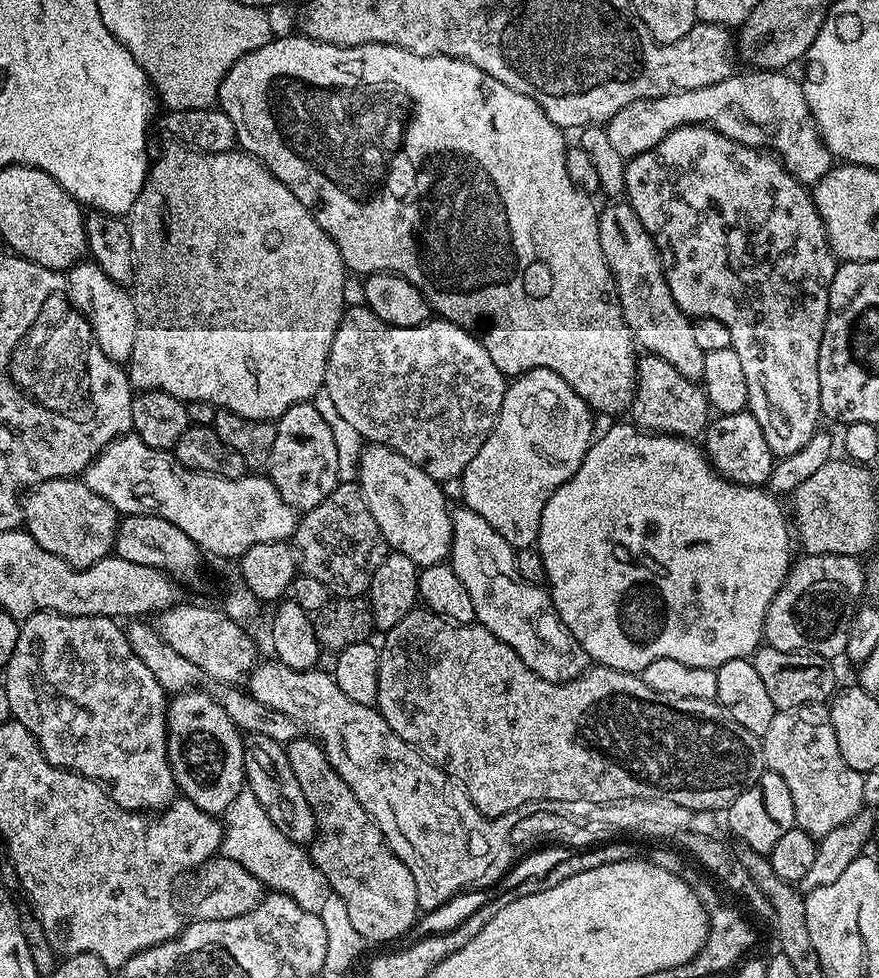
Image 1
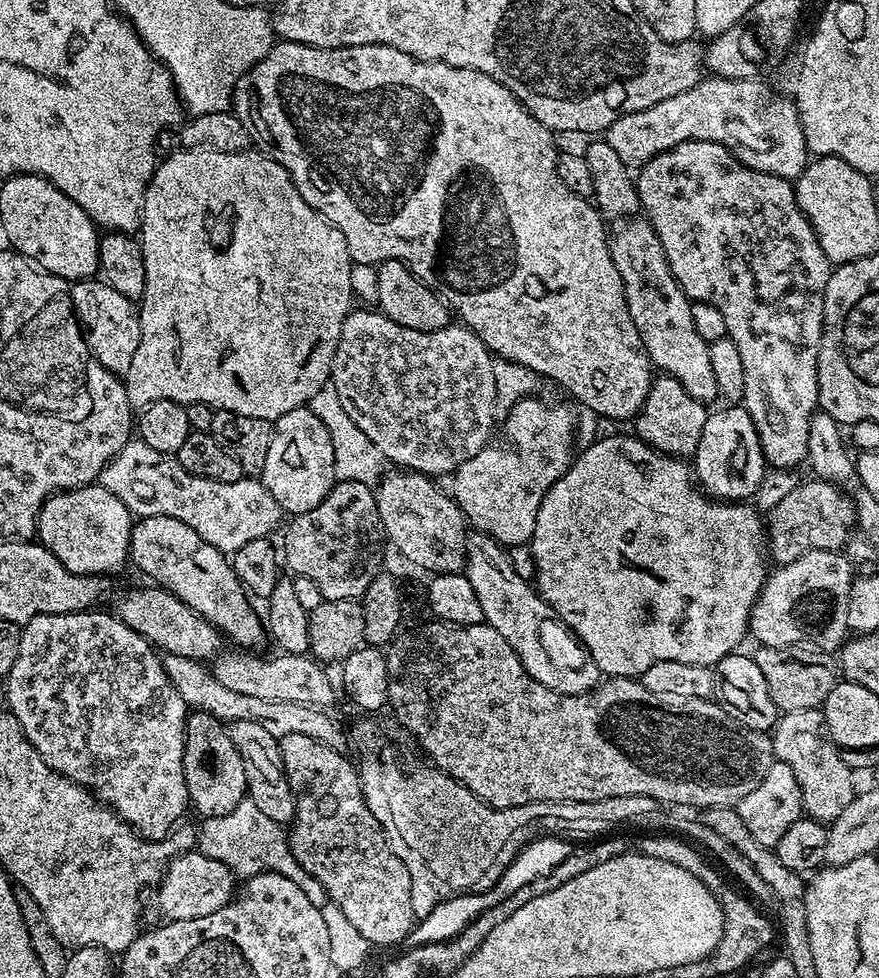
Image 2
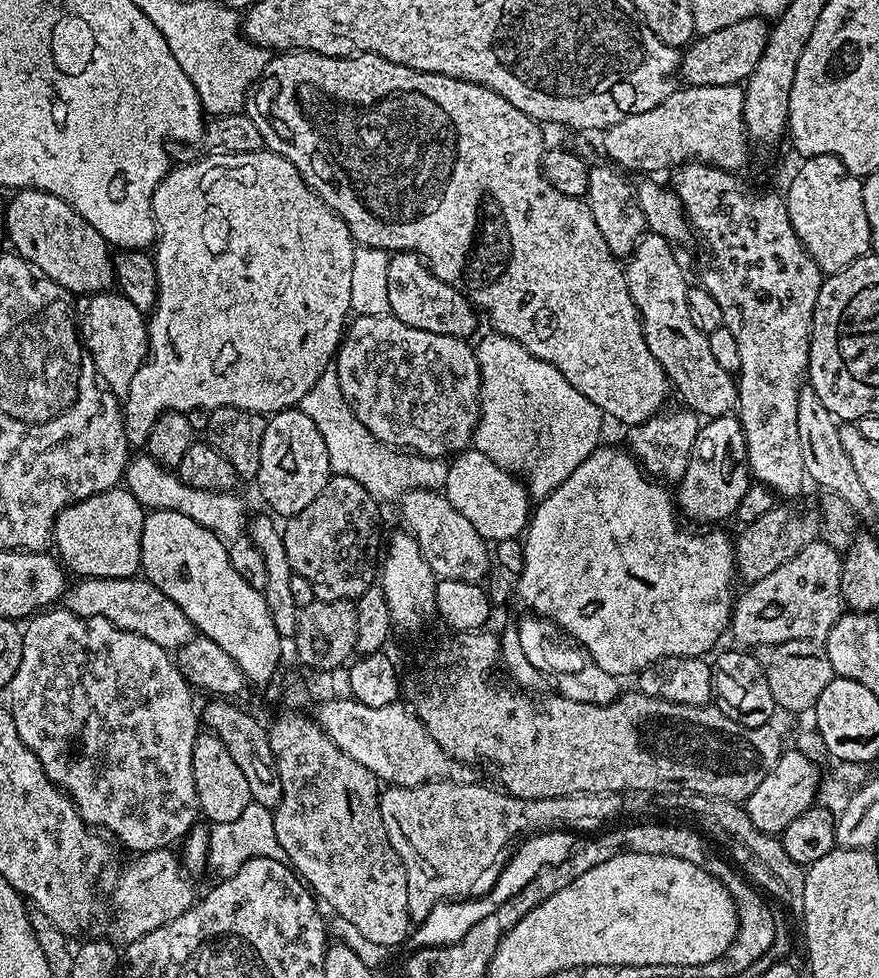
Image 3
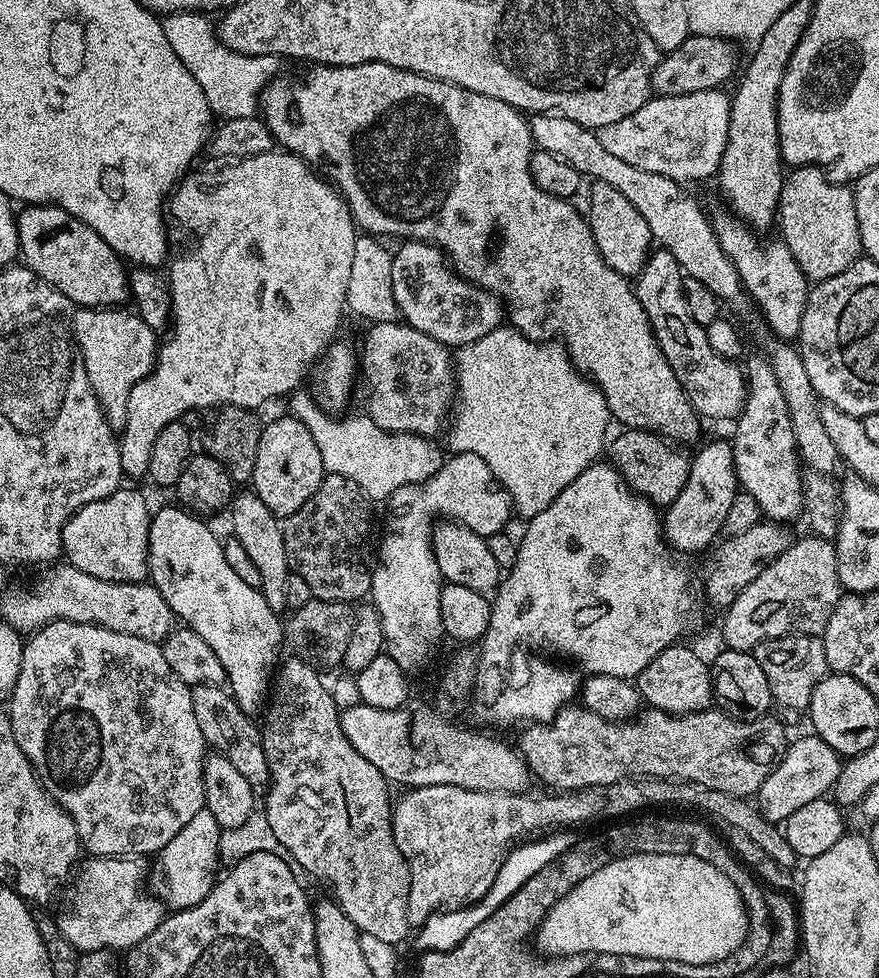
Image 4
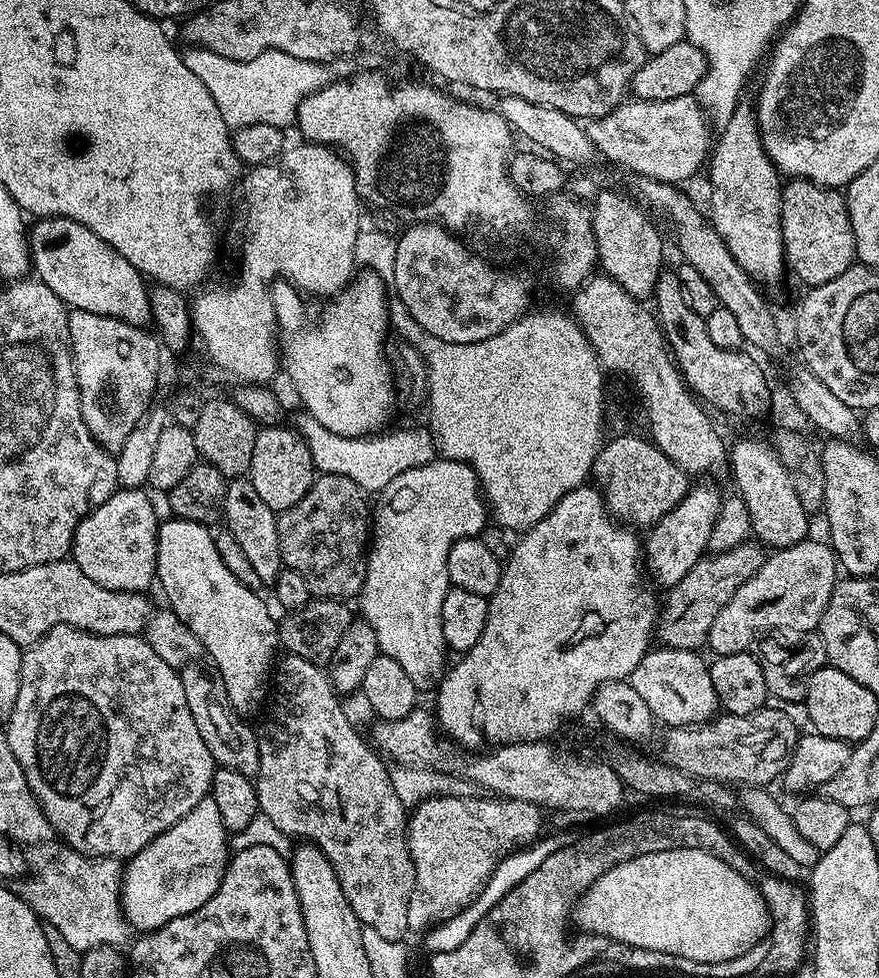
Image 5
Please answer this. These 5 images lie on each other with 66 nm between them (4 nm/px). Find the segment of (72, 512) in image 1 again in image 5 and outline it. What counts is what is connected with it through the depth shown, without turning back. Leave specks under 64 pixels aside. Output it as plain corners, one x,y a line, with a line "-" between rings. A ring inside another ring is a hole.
120,488
110,498
106,498
106,502
95,505
92,511
80,520
80,525
76,528
76,533
72,539
72,550
70,559
76,563
82,570
82,574
86,574
86,578
94,578
94,582
98,582
98,586
106,586
106,590
122,590
123,592
143,592
149,591
148,587
153,587
156,580
156,555
158,554
158,538
156,537
156,529
158,527
158,519
156,520
156,508
152,505
152,500
147,496
144,488

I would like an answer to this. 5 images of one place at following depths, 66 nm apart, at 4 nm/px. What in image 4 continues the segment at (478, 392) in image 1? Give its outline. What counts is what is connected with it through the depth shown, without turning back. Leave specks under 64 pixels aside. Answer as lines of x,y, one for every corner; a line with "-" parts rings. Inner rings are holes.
400,322
373,323
372,328
364,336
364,349
359,349
358,364
362,369
362,384
368,387
368,397
364,404
366,415
384,431
401,432
402,434
422,435
431,438
439,437
446,428
450,409
454,404
456,390
456,373
454,371
454,356
448,345
440,344
430,338
425,332
414,330
410,325

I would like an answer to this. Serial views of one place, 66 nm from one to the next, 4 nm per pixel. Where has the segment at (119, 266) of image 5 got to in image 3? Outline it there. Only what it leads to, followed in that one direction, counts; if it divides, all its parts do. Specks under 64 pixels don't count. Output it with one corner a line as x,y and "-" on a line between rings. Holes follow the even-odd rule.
22,188
15,193
16,196
8,204
4,212
4,224
8,227
8,236
12,239
11,247
17,256
36,265
36,271
46,274
58,286
73,294
87,294
102,292
113,287
112,257
110,245
82,218
82,214
75,212
62,198
54,198
54,194
46,194
37,188

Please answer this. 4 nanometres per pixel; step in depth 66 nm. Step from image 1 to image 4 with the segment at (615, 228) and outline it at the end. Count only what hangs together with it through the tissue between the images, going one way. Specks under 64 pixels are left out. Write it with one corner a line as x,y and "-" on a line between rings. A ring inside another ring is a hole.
657,247
644,263
640,275
635,277
636,297
638,302
642,302
642,310
646,310
646,318
658,346
662,354
666,354
666,362
670,362
670,370
674,370
674,378
678,378
696,415
701,418
709,416
712,420
735,421
743,412
748,397
745,369
735,360
727,360
722,358
722,354
714,354
704,333
705,325
690,318
690,310
686,310
684,297
684,277
674,254

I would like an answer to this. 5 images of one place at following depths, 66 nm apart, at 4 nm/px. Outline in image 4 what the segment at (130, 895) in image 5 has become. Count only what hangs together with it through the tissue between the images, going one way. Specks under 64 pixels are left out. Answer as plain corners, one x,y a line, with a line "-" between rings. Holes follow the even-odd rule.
208,811
194,814
170,842
158,854
160,860
156,868
160,871
160,877
156,880
155,895
163,900
169,909
179,910
193,908
210,894
218,879
216,867
221,867
222,861
219,854
219,838
221,829
218,822
214,822
214,814

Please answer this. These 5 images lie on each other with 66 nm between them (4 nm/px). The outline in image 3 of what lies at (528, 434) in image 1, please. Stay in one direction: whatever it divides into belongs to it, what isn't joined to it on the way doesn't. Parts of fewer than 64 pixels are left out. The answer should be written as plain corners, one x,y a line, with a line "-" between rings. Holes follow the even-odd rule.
475,450
461,451
449,463
448,470
445,486
442,489
443,495
447,496
450,506
454,506
454,510
458,510
458,514
470,518
470,526
474,526
474,530
478,530
478,534
485,542
514,539
527,529
530,519
530,497
528,489
513,473
507,472
505,468
499,468
497,464
490,462
490,458
486,458
486,454

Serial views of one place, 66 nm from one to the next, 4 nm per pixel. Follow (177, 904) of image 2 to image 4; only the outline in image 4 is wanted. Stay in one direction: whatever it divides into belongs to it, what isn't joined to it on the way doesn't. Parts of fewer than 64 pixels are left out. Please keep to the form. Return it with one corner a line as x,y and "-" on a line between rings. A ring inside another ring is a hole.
92,856
79,865
75,873
76,880
76,908
69,912
59,913
58,919
62,934
66,934
69,942
79,953
102,950
127,950
142,942
146,934
150,934
164,921
166,905
151,891
144,889
145,861
138,856

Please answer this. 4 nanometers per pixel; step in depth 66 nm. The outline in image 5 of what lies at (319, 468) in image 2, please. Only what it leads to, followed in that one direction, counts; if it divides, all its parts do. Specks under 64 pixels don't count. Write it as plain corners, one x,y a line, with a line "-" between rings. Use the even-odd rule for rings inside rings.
264,426
257,431
254,458
250,462
247,479
251,480
254,490
258,490
262,502
266,502
272,512
279,514
294,506
294,502
302,502
302,494
310,490
318,471
300,432
292,426
276,427
280,426

